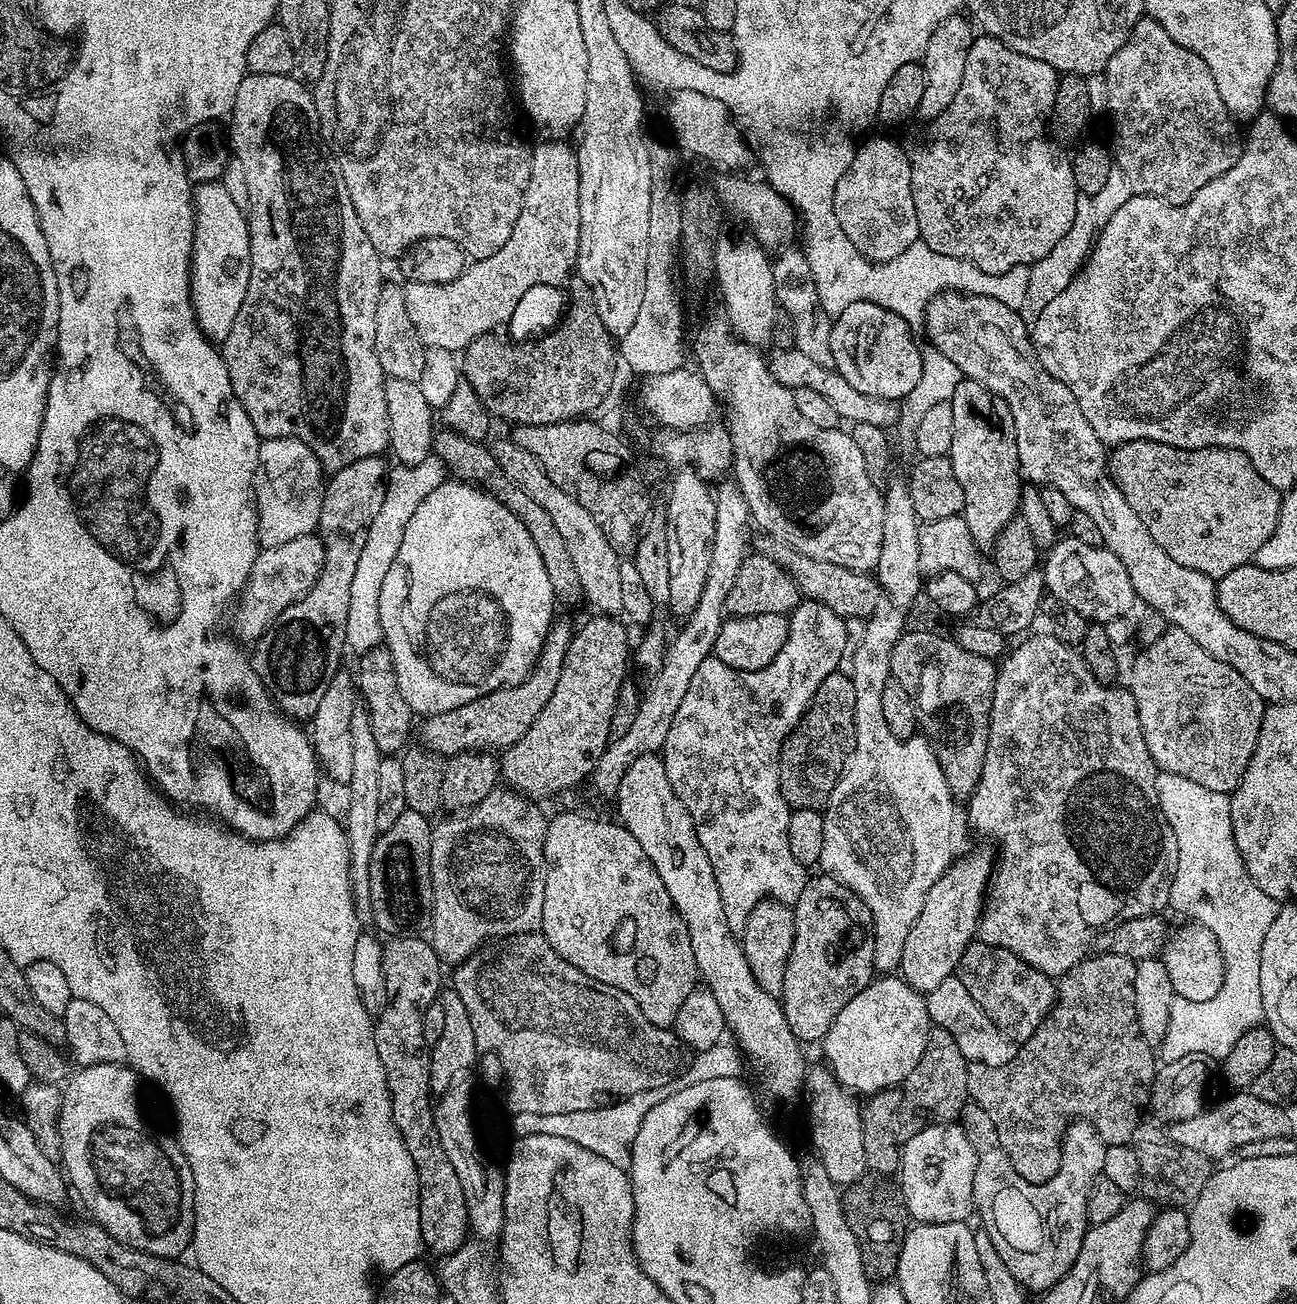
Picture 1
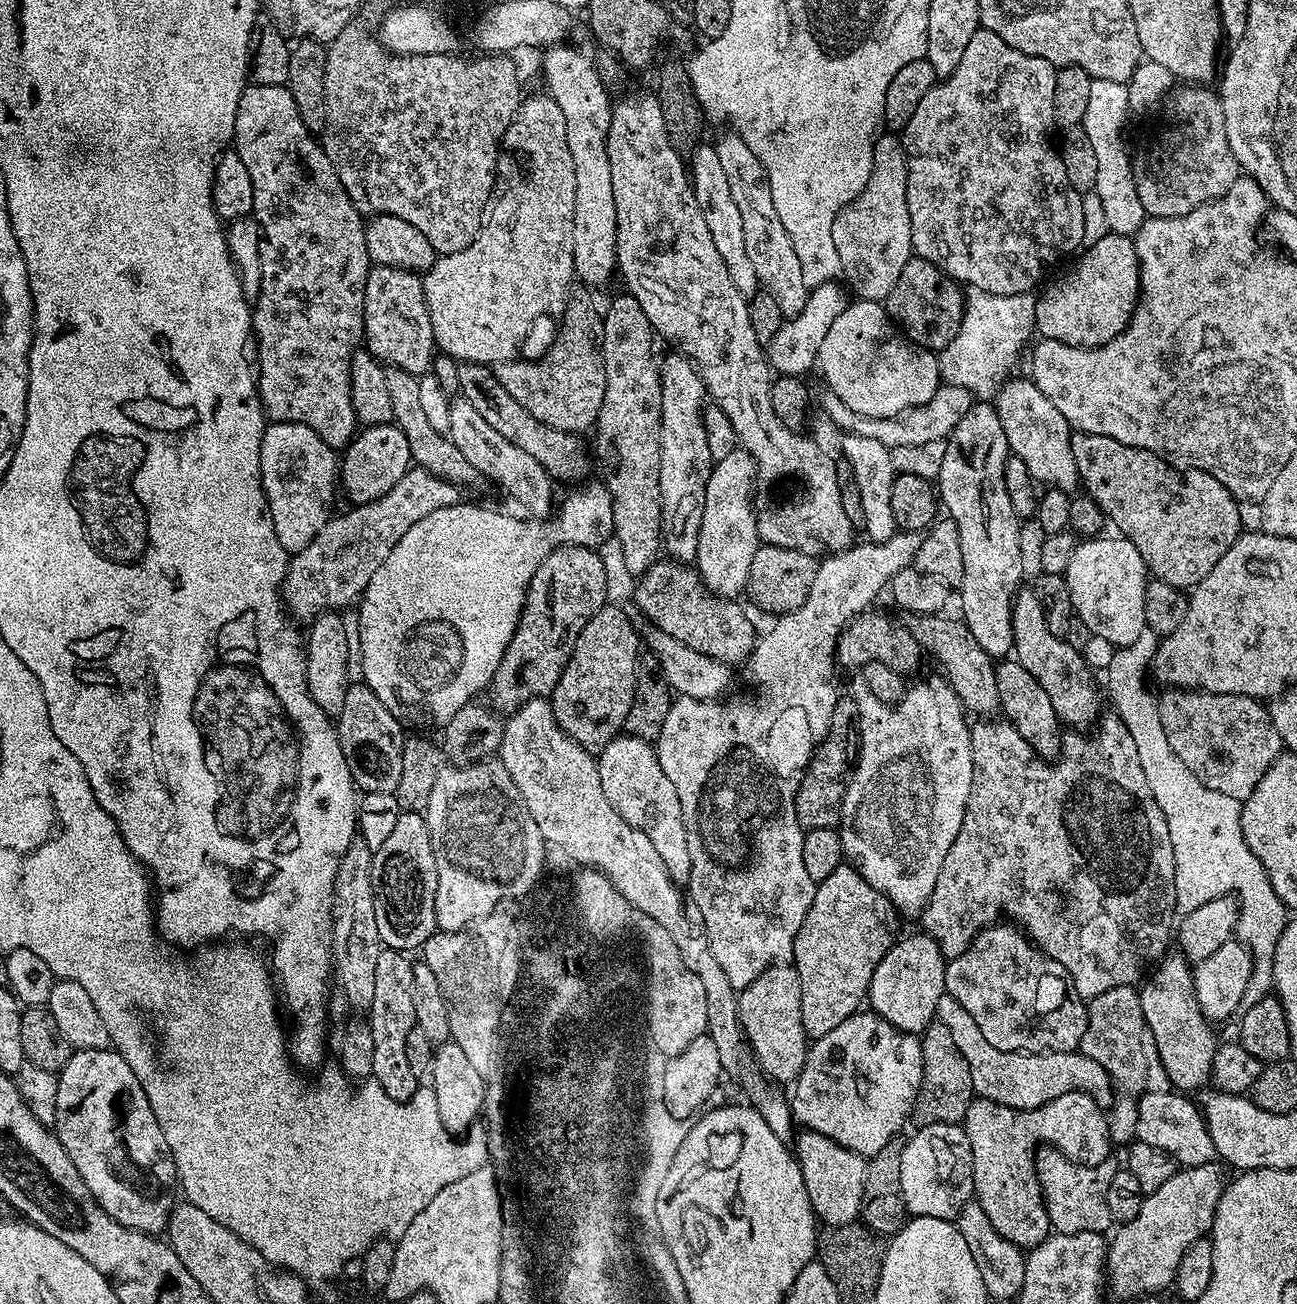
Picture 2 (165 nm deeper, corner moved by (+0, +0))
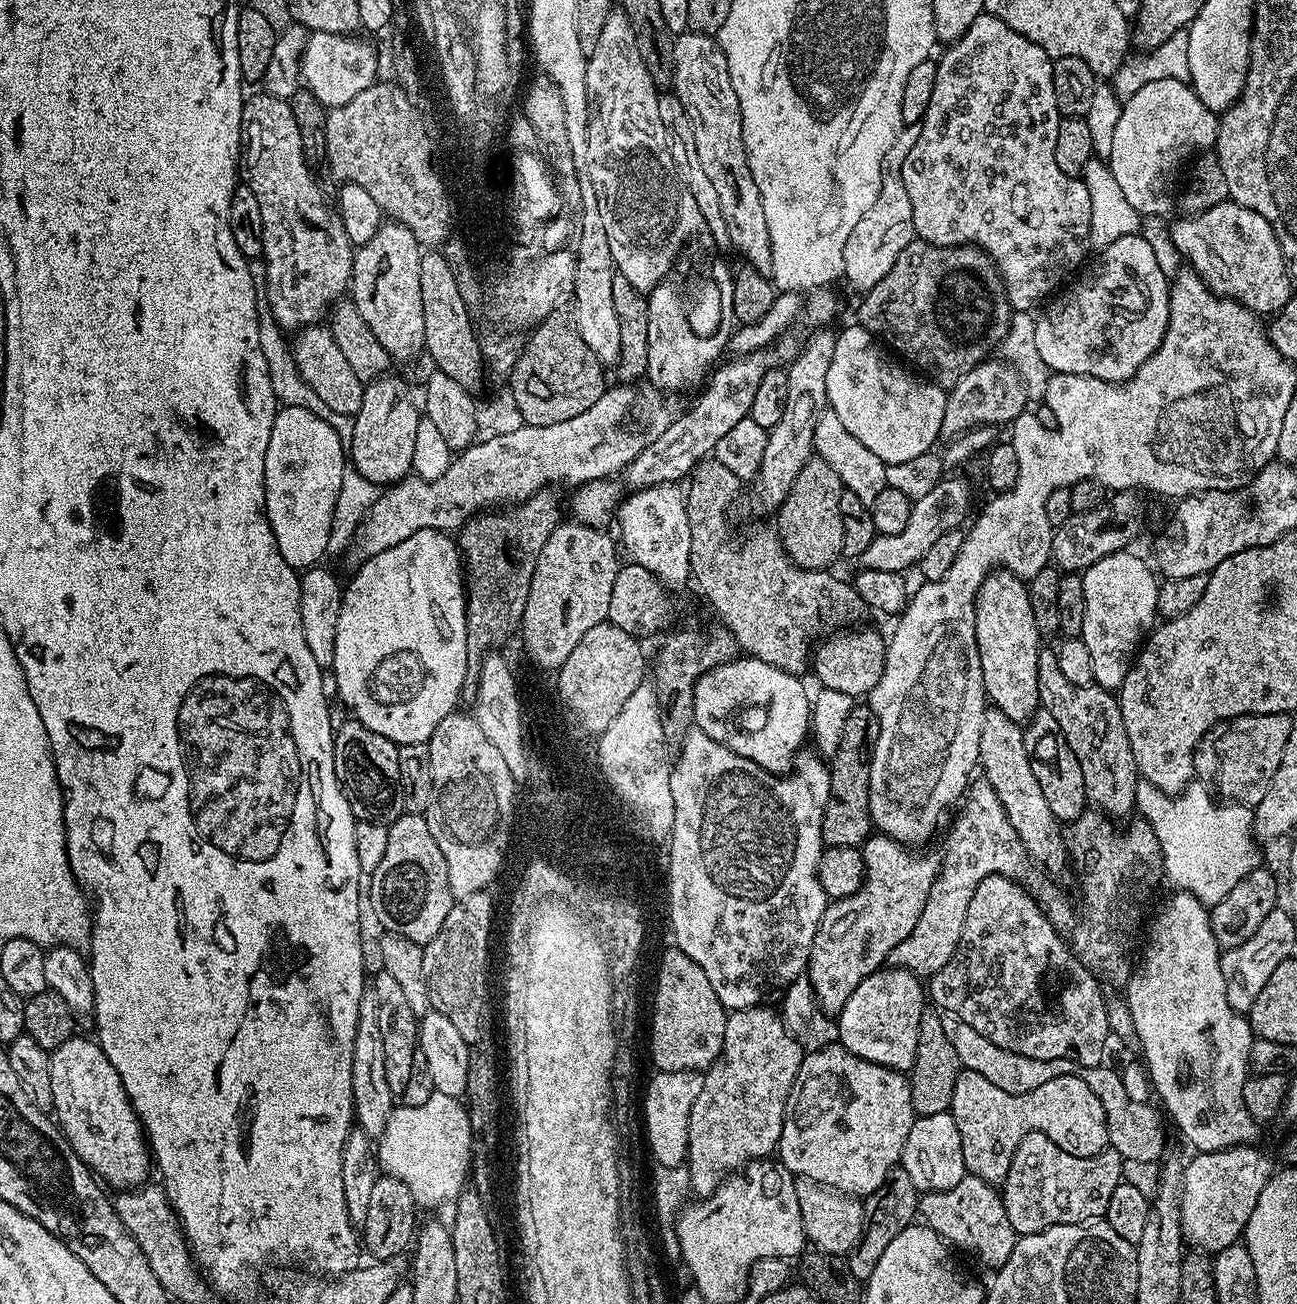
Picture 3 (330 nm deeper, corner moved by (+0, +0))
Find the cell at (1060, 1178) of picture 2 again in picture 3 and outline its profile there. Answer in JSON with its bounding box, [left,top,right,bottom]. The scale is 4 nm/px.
[1002,1132,1122,1237]

